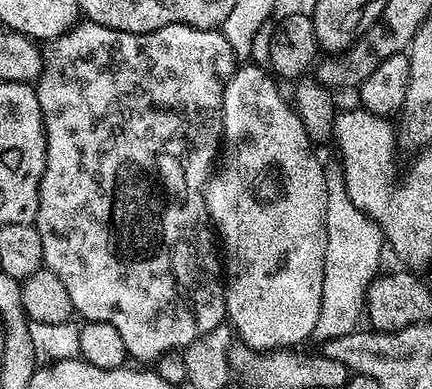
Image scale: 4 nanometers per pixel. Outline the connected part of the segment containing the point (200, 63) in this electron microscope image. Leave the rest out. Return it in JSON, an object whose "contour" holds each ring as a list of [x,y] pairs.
{"contour":[[[84,19],[74,25],[67,33],[61,37],[55,37],[47,42],[42,49],[44,55],[44,70],[40,73],[39,81],[35,82],[36,98],[38,107],[42,110],[44,120],[44,138],[48,140],[48,154],[44,164],[44,174],[40,180],[40,210],[34,222],[38,235],[42,235],[42,255],[44,256],[43,268],[54,271],[58,279],[62,279],[62,284],[66,286],[66,292],[70,295],[70,303],[77,314],[81,313],[84,321],[97,321],[98,323],[109,324],[122,335],[122,343],[126,343],[126,351],[129,358],[137,357],[140,363],[155,363],[164,356],[165,353],[173,351],[183,351],[187,349],[194,339],[206,335],[206,331],[214,331],[214,327],[225,324],[226,310],[224,307],[224,291],[226,288],[225,278],[222,276],[222,257],[218,252],[217,242],[214,240],[214,230],[211,221],[208,220],[208,208],[204,202],[204,183],[213,172],[214,164],[212,160],[217,160],[222,149],[222,138],[224,136],[224,124],[220,118],[220,105],[224,102],[224,83],[232,76],[237,68],[238,62],[230,51],[230,43],[226,43],[223,32],[220,29],[195,29],[189,25],[167,25],[158,27],[158,31],[149,33],[131,33],[130,31],[114,31],[110,27],[102,27],[98,23]]]}

